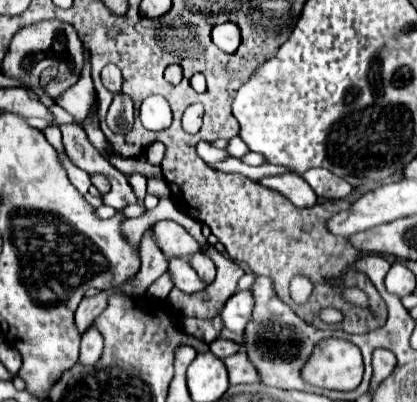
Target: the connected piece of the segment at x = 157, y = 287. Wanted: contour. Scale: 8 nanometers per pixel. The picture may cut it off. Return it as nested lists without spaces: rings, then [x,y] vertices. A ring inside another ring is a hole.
[[[164,273],[164,275],[162,275],[162,277],[158,277],[158,281],[148,289],[148,293],[150,293],[152,297],[156,297],[156,299],[166,299],[166,297],[168,297],[168,293],[170,293],[170,289],[172,289],[170,275],[168,275],[168,273]]]

